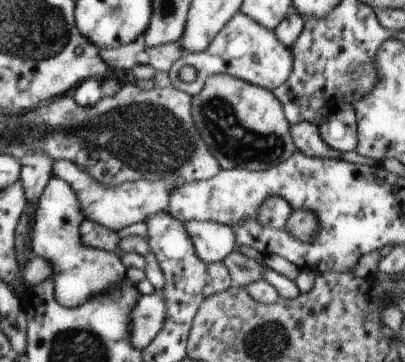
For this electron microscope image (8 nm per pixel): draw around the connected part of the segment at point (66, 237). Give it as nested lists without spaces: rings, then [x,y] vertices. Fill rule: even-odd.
[[[51,179],[49,185],[43,187],[37,199],[37,211],[33,217],[33,233],[31,233],[31,253],[33,257],[43,257],[53,265],[53,299],[61,307],[75,307],[81,301],[91,299],[99,291],[107,291],[107,287],[117,285],[125,279],[125,267],[115,253],[105,253],[97,249],[85,249],[79,243],[77,227],[81,225],[81,213],[77,209],[77,201],[69,185]]]

